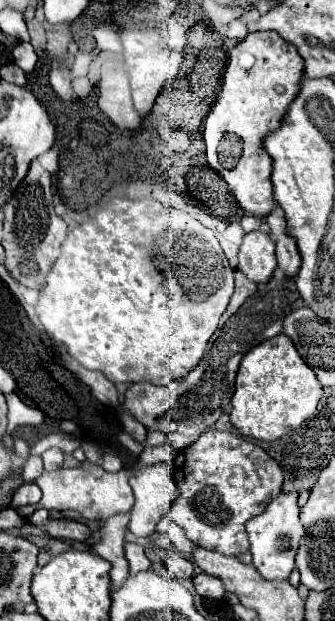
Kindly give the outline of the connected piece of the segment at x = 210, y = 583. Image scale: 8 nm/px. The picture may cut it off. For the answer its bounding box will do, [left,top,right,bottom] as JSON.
[194,574,226,600]

